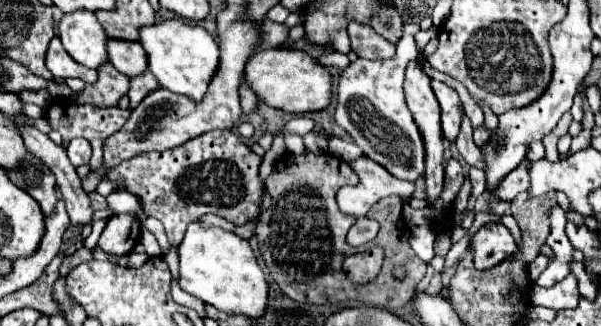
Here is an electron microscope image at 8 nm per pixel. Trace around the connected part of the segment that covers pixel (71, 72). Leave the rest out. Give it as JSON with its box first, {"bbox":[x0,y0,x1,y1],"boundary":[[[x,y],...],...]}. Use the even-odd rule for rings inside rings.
{"bbox":[47,37,97,83],"boundary":[[[57,37],[51,41],[49,51],[47,51],[47,67],[49,67],[49,71],[53,73],[55,79],[75,77],[75,79],[81,79],[85,83],[95,83],[97,81],[97,71],[75,63],[67,55],[67,51],[63,51],[63,45],[59,43]]]}

